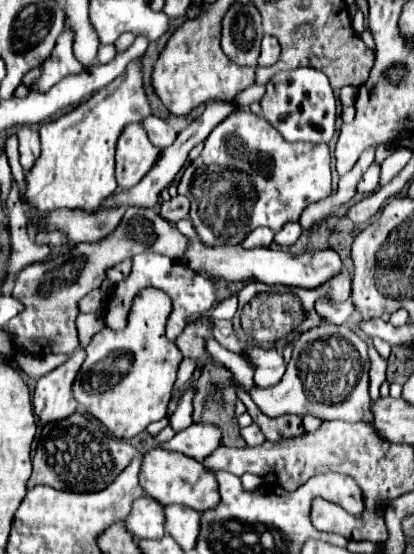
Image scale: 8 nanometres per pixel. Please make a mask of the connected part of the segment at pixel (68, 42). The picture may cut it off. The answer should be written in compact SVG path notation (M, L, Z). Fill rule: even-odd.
M67 22L65 30L57 38L51 56L41 64L39 78L29 86L31 92L47 92L51 86L61 82L61 78L69 74L80 74L83 71L83 65L73 56L73 36L75 34Z

